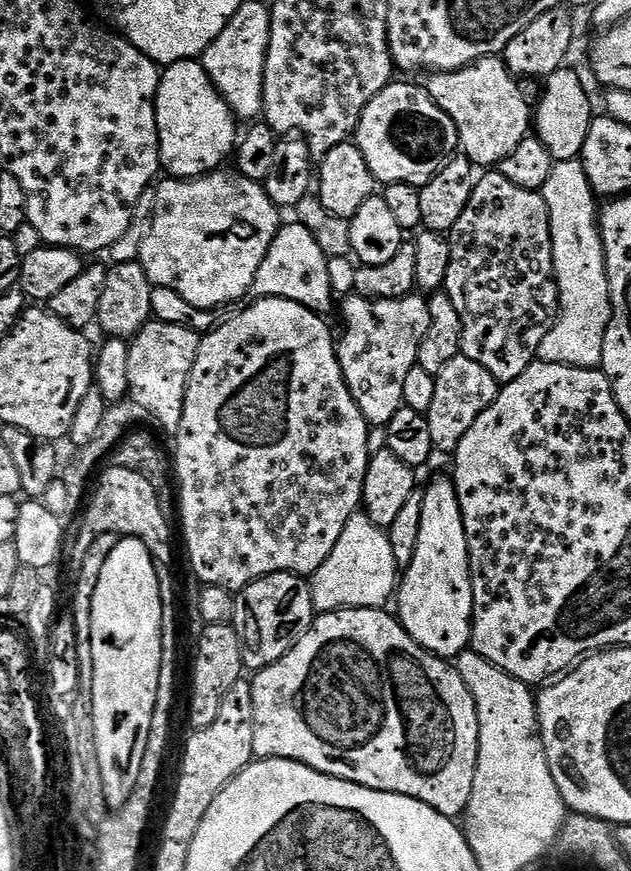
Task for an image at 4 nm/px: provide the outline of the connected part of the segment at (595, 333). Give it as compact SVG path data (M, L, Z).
M578 158L553 163L542 195L550 218L552 271L560 288L560 310L542 338L539 359L545 364L600 368L606 326L612 316L612 287L600 237L598 197L586 178L584 164Z

